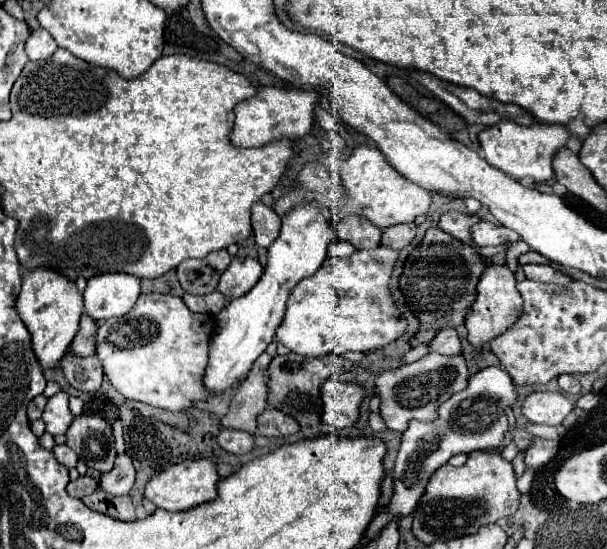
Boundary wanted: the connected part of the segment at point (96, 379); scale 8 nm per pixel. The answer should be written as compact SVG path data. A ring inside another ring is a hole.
M69 350L61 358L59 366L67 382L81 392L95 392L103 382L103 368L97 356L81 358L81 356L73 356L73 352Z

